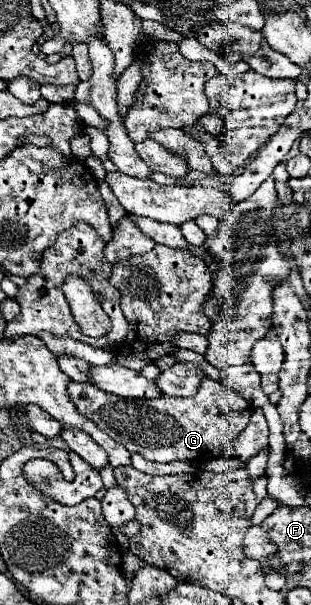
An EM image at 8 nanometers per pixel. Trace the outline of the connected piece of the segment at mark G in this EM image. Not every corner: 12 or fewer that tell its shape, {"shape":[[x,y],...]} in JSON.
{"shape":[[205,377],[195,397],[67,385],[77,411],[157,463],[209,461],[251,405]]}

